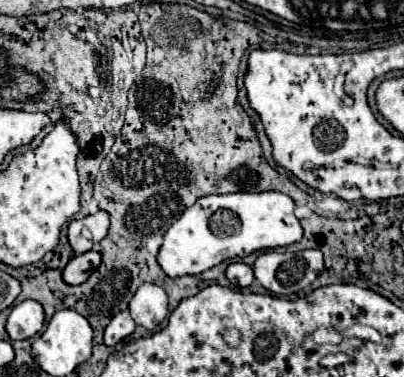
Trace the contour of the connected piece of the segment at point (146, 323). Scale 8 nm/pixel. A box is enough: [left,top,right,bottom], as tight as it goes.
[130,283,168,329]

